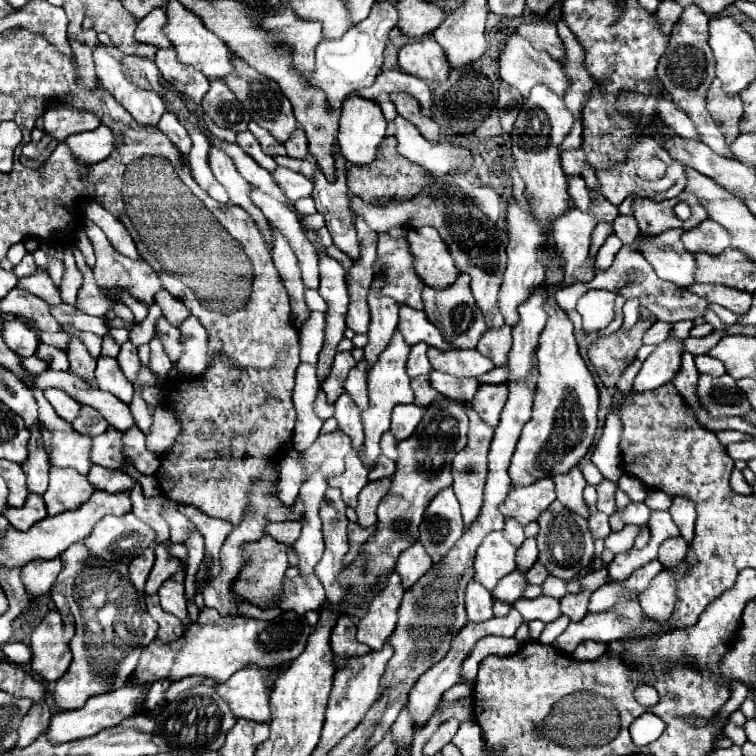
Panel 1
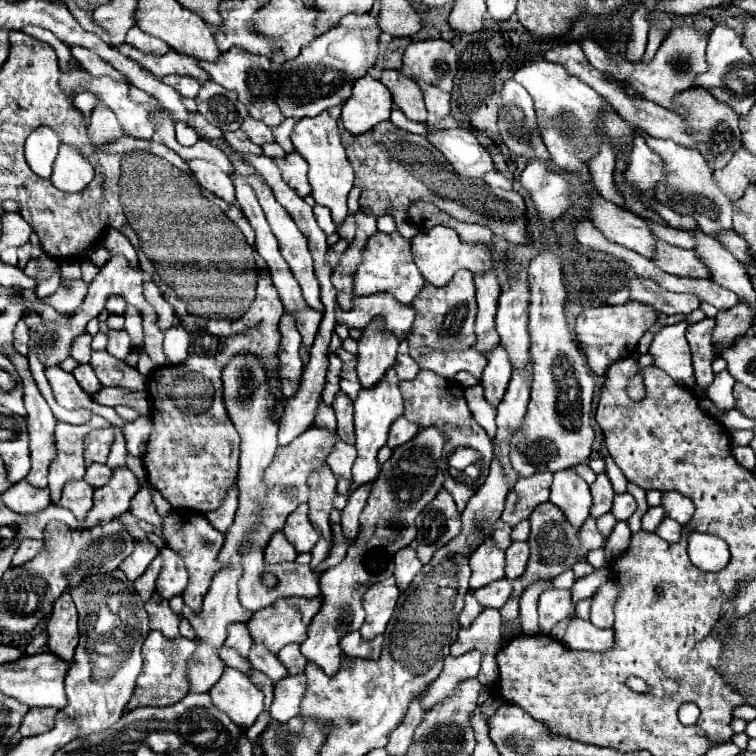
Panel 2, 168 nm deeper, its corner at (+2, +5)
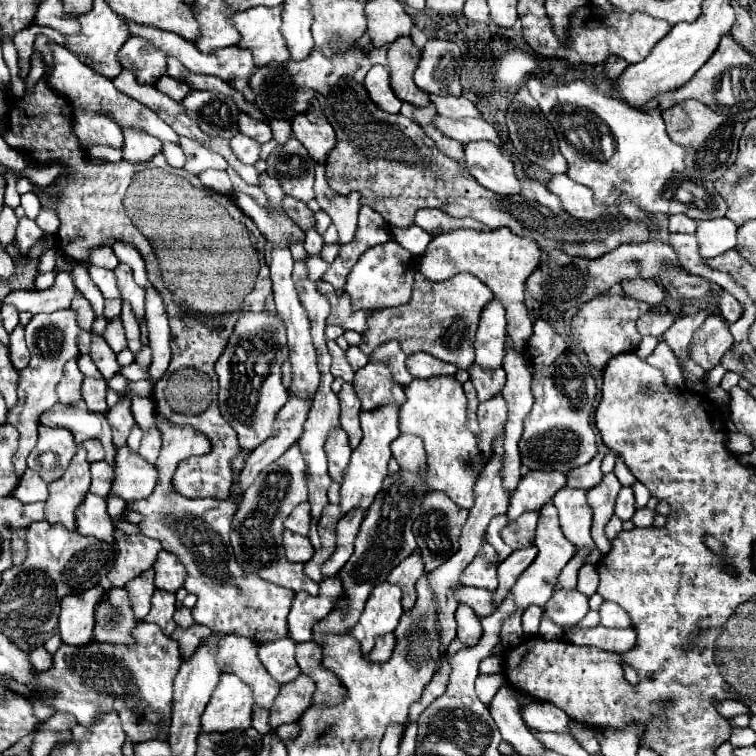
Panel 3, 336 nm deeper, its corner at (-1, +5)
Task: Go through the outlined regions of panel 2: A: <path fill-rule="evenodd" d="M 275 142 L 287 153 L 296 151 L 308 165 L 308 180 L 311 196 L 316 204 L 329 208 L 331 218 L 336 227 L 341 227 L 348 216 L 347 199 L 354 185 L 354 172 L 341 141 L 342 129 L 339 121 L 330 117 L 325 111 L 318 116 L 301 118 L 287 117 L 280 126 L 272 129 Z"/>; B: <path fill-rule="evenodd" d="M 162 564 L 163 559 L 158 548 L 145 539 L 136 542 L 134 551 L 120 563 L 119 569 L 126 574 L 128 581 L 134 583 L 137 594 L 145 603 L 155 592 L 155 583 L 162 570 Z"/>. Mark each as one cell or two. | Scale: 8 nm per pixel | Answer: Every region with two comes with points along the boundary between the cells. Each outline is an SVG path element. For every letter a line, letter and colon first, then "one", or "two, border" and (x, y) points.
A: two, border (299, 121), (293, 127), (290, 135), (291, 144), (295, 150)
B: two, border (158, 553), (146, 568), (134, 582)

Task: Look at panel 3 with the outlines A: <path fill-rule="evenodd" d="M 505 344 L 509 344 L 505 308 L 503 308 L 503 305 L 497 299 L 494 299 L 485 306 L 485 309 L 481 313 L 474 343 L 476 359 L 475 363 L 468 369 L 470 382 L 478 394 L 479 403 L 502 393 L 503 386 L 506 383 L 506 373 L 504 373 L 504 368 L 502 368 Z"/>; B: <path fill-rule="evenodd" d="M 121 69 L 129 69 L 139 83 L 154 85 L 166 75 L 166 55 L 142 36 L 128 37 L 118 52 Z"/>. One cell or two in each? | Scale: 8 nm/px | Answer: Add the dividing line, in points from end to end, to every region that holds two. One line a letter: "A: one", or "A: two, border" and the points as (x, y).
A: two, border (474, 363), (477, 363), (484, 369), (501, 367)
B: one

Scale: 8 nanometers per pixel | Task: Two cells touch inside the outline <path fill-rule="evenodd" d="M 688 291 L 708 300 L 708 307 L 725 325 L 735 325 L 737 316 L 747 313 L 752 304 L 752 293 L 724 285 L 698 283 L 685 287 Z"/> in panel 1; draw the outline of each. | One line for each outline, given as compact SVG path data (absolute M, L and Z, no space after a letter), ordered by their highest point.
M694 282L685 288L699 297L704 297L709 304L721 305L737 316L747 313L752 304L752 293L724 285Z
M708 304L709 309L714 311L718 317L720 317L720 321L725 325L735 325L737 321L737 315L733 313L733 311L729 311L728 309L721 307L718 304Z

